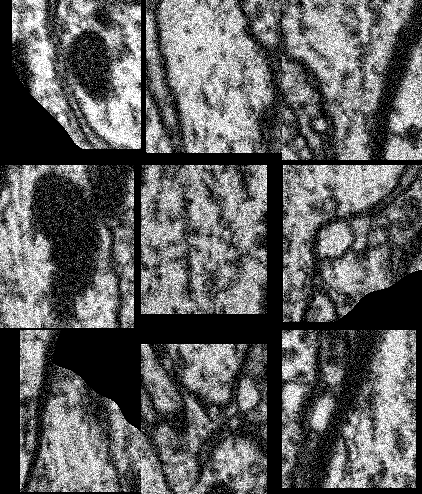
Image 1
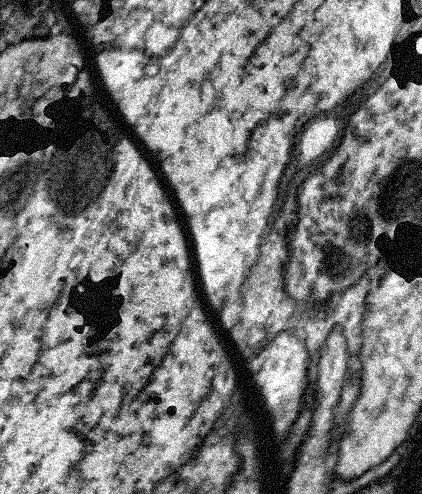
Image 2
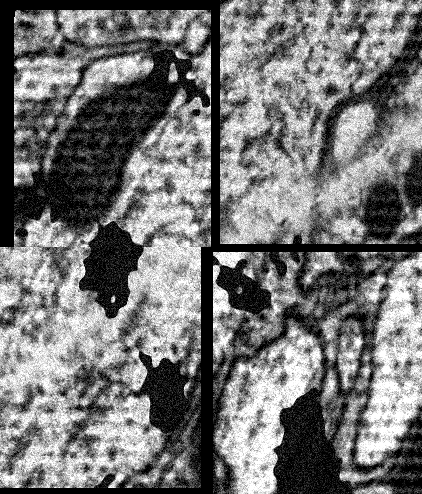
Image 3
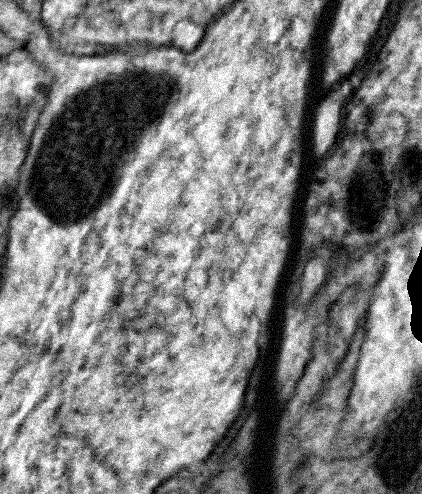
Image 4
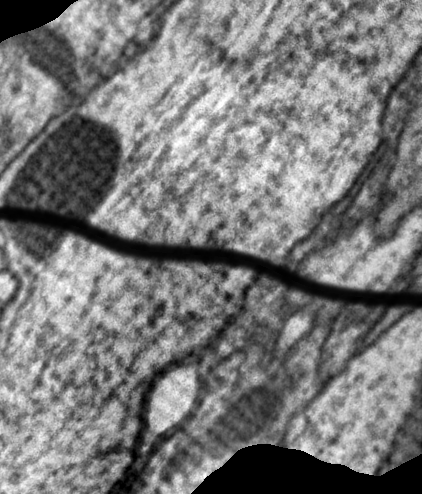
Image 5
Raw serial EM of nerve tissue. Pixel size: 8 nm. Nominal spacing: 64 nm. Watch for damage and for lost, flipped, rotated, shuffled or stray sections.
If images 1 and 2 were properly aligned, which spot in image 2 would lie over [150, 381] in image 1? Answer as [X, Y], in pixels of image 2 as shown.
[332, 402]

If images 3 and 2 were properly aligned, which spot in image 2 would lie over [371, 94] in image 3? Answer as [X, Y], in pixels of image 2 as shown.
[340, 108]

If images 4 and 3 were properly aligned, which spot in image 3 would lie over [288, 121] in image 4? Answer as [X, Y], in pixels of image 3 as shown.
[280, 107]

